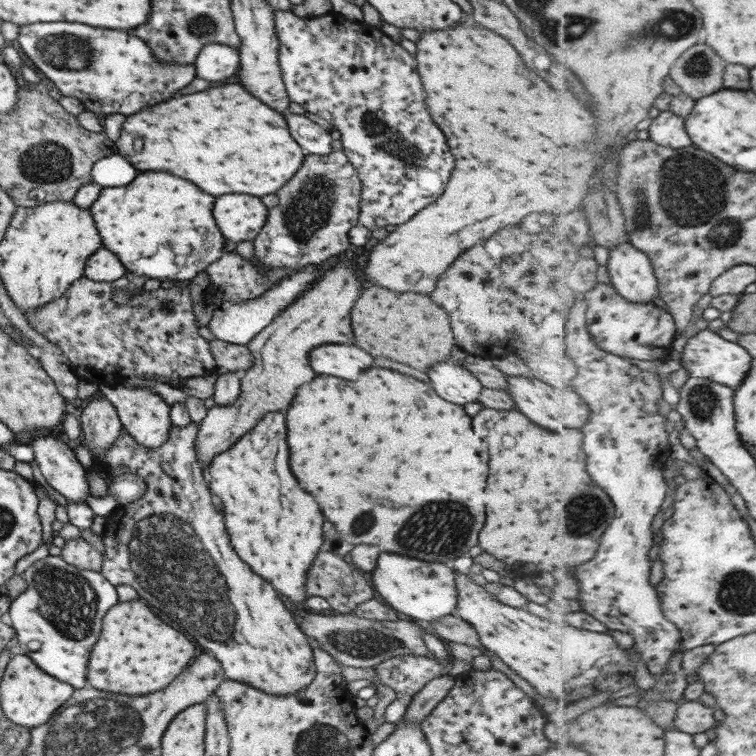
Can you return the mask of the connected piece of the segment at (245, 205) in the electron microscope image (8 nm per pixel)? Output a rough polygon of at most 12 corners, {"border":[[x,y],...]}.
{"border":[[218,196],[214,218],[230,242],[266,224],[256,196]]}

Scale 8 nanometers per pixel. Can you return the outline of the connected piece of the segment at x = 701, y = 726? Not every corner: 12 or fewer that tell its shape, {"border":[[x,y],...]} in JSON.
{"border":[[686,701],[675,725],[688,734],[716,729],[716,706]]}

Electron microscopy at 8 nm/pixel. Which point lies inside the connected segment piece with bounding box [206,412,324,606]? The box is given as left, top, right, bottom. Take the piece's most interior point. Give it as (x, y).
(275, 526)

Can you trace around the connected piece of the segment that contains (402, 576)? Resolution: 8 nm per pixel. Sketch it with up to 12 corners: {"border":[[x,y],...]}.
{"border":[[382,552],[371,584],[425,625],[458,606],[450,563]]}

